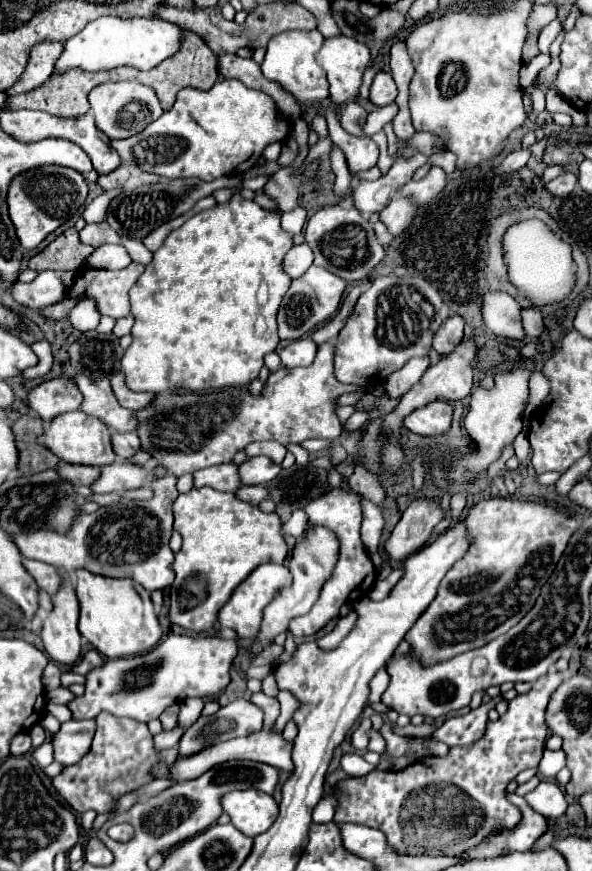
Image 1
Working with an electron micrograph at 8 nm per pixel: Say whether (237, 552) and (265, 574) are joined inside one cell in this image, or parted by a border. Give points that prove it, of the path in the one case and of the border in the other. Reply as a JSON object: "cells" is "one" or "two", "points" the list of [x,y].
{"cells":"two","points":[[217,627],[217,616],[220,609],[230,600],[236,587],[243,583],[256,567],[266,563],[284,564]]}

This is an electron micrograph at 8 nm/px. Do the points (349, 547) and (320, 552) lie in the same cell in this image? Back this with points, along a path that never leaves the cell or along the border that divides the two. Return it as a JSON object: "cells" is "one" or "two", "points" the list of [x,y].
{"cells":"two","points":[[333,570],[333,566],[335,566],[337,556],[339,554],[339,540],[337,536],[333,536],[333,533],[329,531]]}

